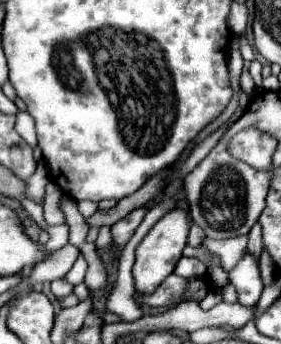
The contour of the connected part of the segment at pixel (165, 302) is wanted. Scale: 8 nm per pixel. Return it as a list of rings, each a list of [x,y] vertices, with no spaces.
[[[169,275],[159,287],[155,293],[151,295],[137,295],[135,293],[135,299],[145,303],[145,305],[151,305],[151,307],[173,307],[181,301],[185,301],[185,283],[189,283],[187,279],[181,279],[179,275]]]

